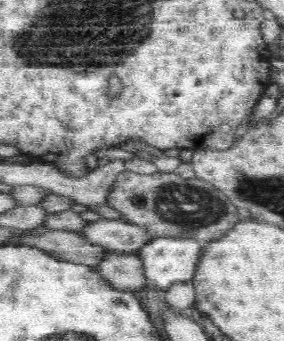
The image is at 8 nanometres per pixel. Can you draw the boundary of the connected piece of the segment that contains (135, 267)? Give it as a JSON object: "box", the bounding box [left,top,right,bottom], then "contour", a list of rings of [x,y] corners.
{"box":[93,253,150,292],"contour":[[[109,253],[93,268],[115,289],[134,292],[150,287],[150,281],[144,275],[144,263],[135,253]]]}

